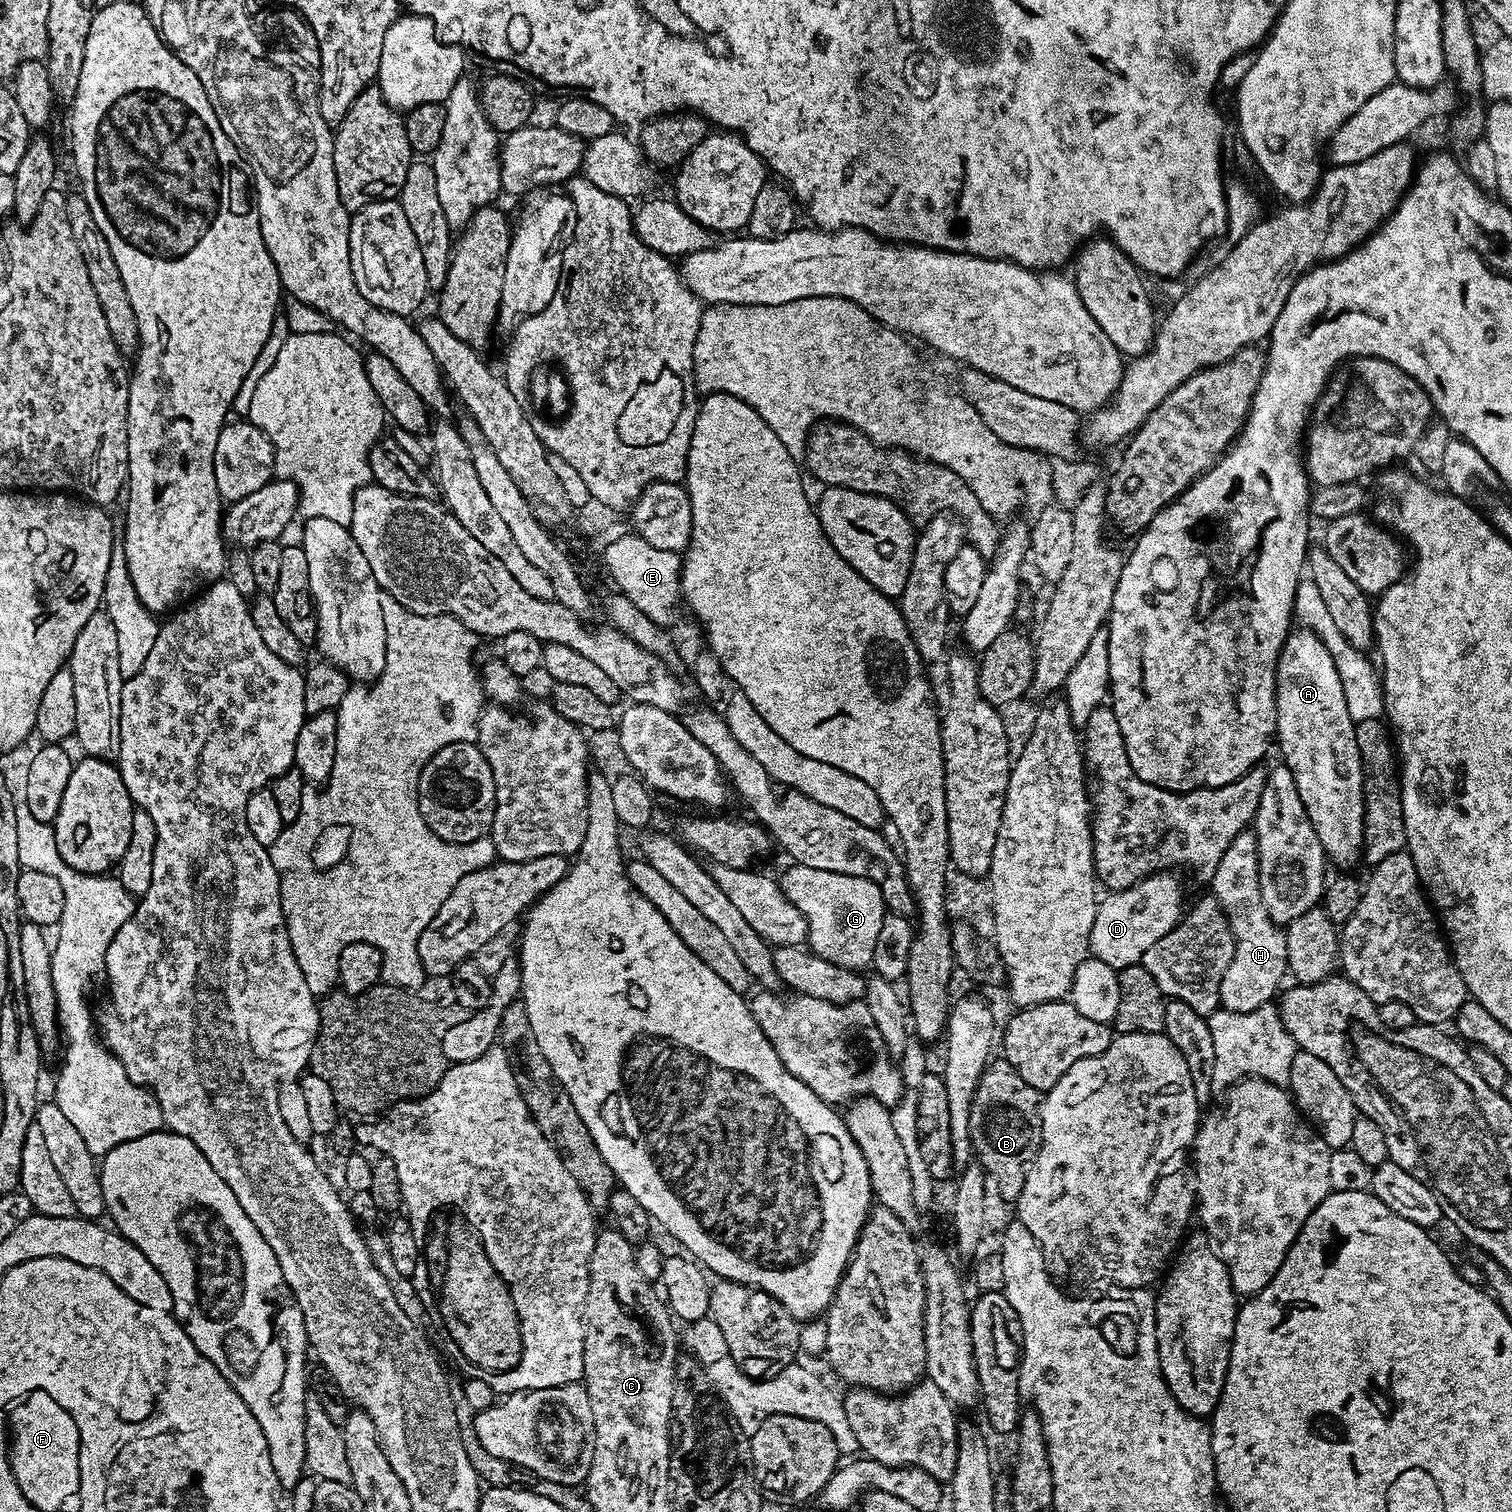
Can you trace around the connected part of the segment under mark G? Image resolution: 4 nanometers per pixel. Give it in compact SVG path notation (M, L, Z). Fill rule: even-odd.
M793 863L778 876L782 894L808 919L807 947L816 956L834 962L839 968L864 970L872 963L878 929L886 915L884 899L878 886L861 876L834 874L814 866Z

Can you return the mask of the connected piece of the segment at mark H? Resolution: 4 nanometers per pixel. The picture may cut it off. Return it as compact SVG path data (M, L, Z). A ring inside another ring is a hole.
M1246 830L1230 842L1226 854L1218 862L1210 881L1211 895L1216 897L1224 911L1227 912L1233 932L1236 934L1236 949L1230 966L1226 966L1226 974L1222 978L1220 987L1221 1005L1229 1012L1249 1012L1258 1010L1258 1006L1269 1003L1277 995L1276 987L1280 979L1288 972L1288 955L1286 954L1285 929L1275 924L1262 902L1262 890L1258 882L1258 854L1256 853L1255 831Z

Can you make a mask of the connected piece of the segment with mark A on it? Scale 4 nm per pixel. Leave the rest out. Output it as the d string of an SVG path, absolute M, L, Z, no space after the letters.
M1300 626L1289 631L1288 637L1280 651L1280 657L1276 663L1276 734L1275 743L1280 744L1280 752L1284 755L1283 763L1294 774L1294 786L1298 786L1298 798L1302 798L1302 806L1314 826L1314 834L1318 834L1318 842L1322 842L1322 850L1329 861L1337 864L1337 869L1352 870L1352 867L1362 860L1364 846L1364 775L1362 774L1362 762L1358 754L1358 742L1356 741L1356 725L1350 718L1350 710L1346 710L1346 694L1342 694L1342 678L1338 678L1338 670L1334 666L1334 658L1330 658L1330 650L1310 629Z

